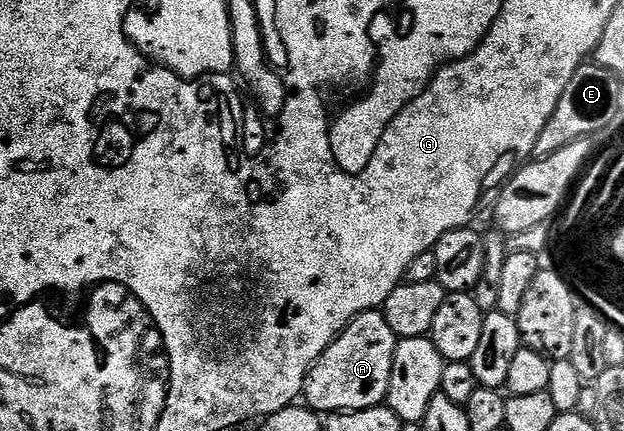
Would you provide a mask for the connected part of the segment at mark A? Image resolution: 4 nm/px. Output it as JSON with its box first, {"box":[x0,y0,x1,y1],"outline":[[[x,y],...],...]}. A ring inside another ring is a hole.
{"box":[304,310,398,413],"outline":[[[380,310],[364,311],[351,320],[337,340],[319,356],[317,364],[309,369],[309,376],[305,378],[304,402],[318,413],[382,406],[389,394],[398,342],[397,334],[391,325],[387,325]]]}

